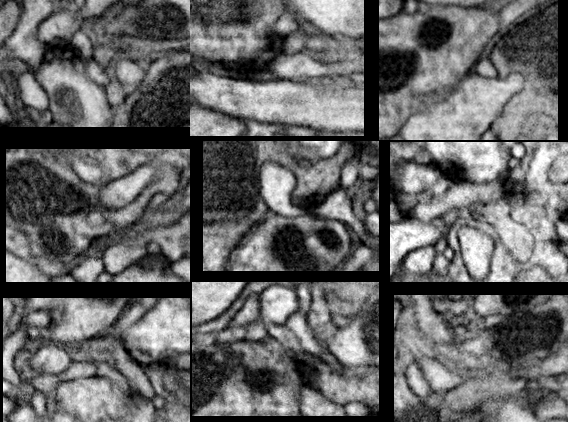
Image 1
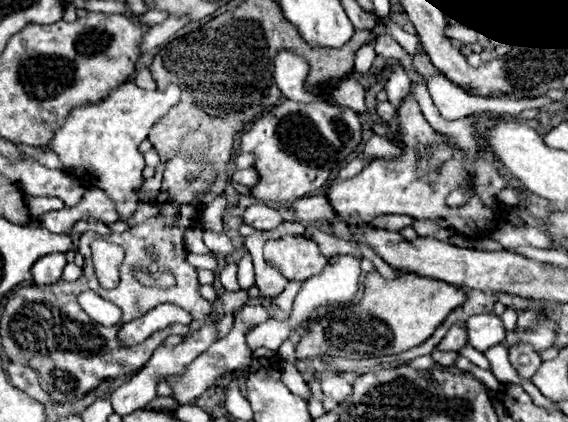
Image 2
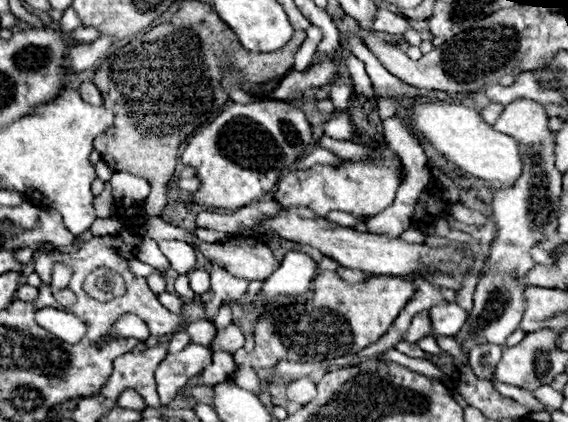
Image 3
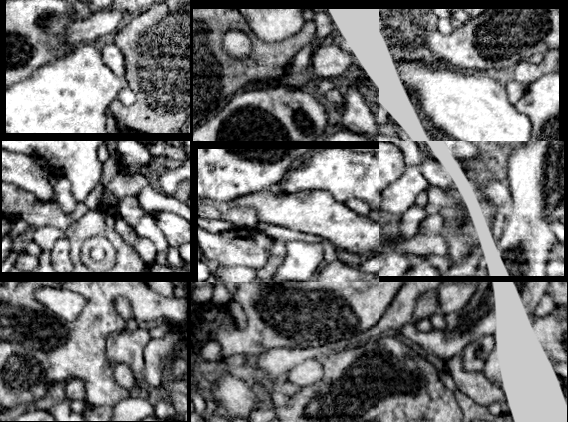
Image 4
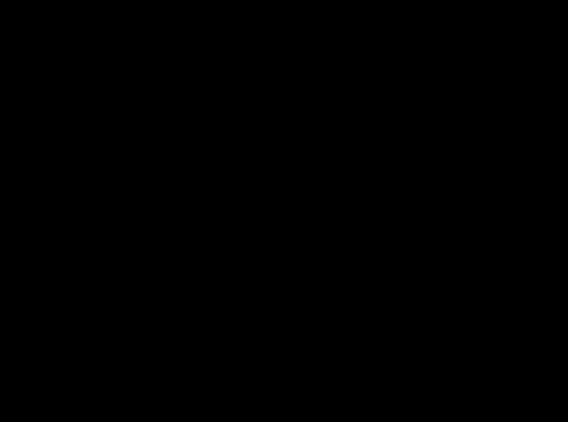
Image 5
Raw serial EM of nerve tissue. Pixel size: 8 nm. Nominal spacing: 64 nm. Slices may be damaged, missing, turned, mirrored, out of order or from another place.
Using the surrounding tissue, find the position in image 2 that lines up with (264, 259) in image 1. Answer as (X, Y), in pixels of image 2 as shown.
(274, 144)

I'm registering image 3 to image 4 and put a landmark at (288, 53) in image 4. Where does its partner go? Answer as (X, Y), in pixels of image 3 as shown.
(279, 63)

